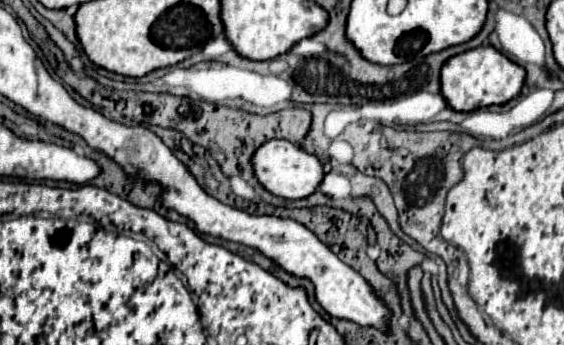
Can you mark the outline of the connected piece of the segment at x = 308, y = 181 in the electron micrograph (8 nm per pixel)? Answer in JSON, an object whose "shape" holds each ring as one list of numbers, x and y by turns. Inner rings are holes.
{"shape":[[270,139,254,151,250,157,250,163,254,167,254,177,260,181,260,185,270,191,272,195,284,197,284,199,302,199,316,191,318,183,322,181,324,169,322,163,316,159,316,155,306,153,302,147,286,141,286,139]]}

